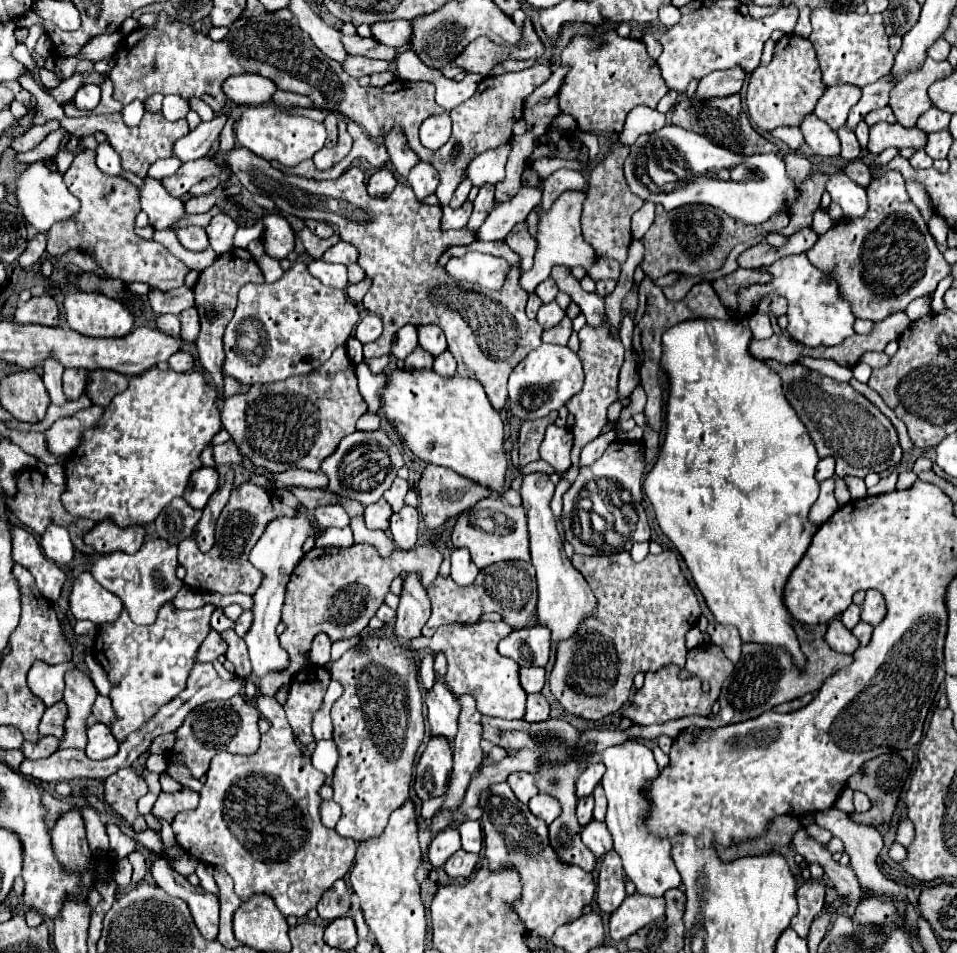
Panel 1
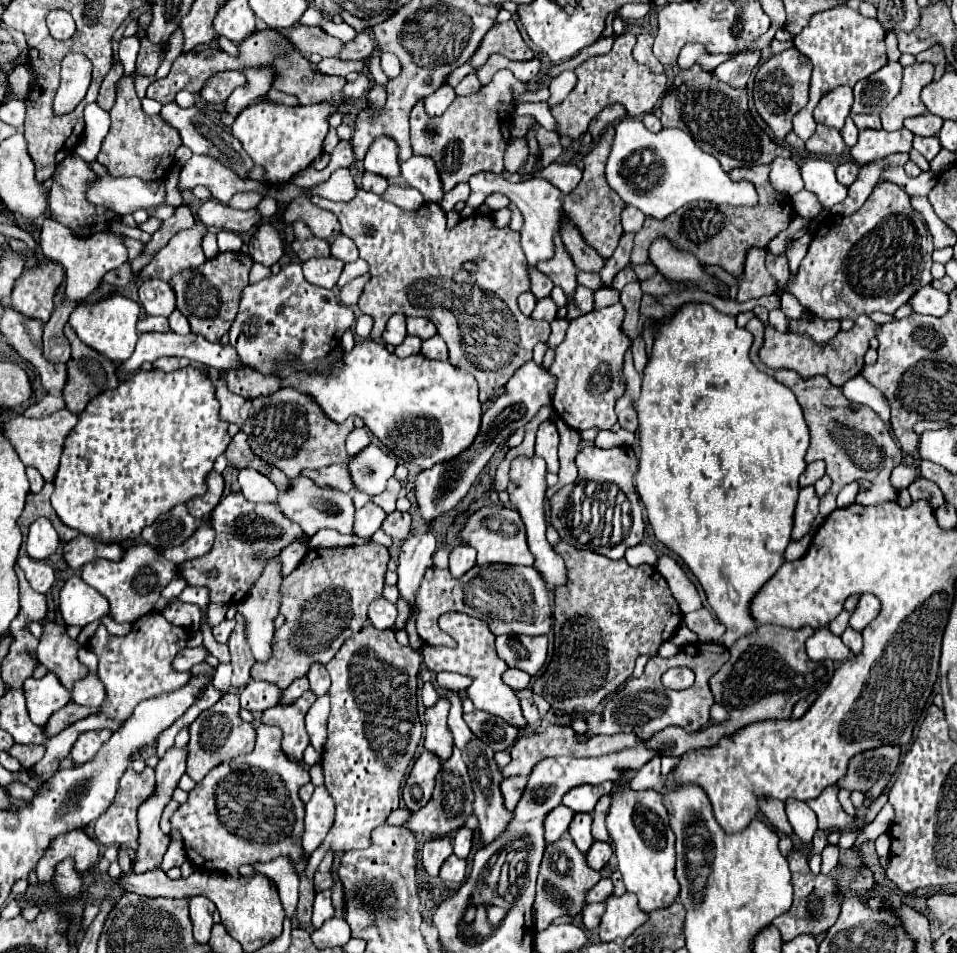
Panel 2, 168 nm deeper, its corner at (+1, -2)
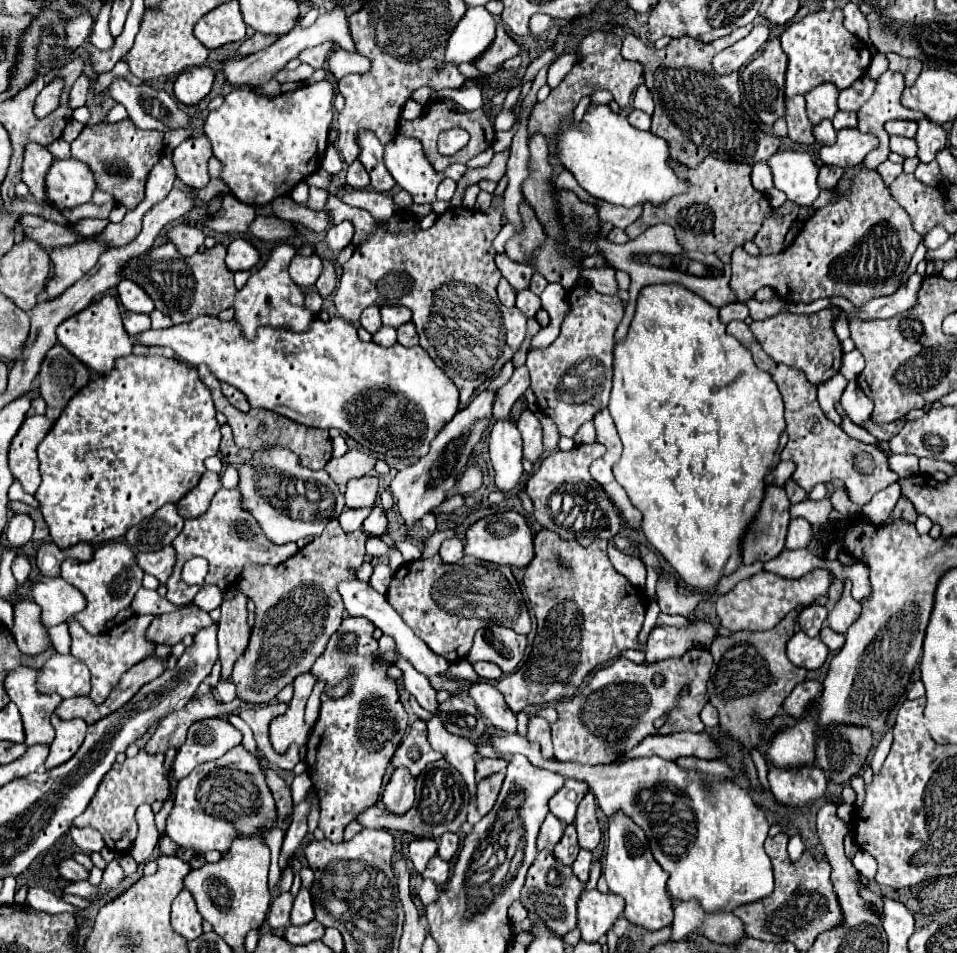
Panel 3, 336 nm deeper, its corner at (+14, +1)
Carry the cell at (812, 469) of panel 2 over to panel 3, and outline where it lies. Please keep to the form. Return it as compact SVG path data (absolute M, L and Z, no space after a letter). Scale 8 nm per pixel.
M779 462L777 468L765 478L767 484L775 484L775 486L785 486L785 482L791 478L795 470L795 464L793 462Z

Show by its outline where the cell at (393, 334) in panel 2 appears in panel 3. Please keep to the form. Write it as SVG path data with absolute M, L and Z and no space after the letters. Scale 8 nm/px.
M377 306L365 308L363 314L361 314L361 326L363 326L367 332L375 334L375 332L383 326L383 324L381 324L381 310L379 310Z

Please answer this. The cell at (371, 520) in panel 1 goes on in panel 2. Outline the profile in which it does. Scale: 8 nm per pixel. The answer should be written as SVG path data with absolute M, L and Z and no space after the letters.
M368 501L362 509L356 511L354 535L358 535L358 537L372 537L380 529L384 519L386 519L386 513L382 513L382 509L378 509L378 505Z

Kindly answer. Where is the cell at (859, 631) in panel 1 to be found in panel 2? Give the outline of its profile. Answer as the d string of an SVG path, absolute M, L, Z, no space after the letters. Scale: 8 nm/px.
M846 629L842 635L840 635L840 639L842 639L842 643L856 655L860 649L862 649L862 635L858 633L858 631L854 631L854 629Z

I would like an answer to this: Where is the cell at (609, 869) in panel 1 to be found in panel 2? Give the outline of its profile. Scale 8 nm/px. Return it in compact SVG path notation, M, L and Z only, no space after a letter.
M592 903L592 905L588 905L584 909L584 913L582 913L582 925L584 925L584 929L592 933L598 927L598 923L600 923L602 913L604 913L604 903Z

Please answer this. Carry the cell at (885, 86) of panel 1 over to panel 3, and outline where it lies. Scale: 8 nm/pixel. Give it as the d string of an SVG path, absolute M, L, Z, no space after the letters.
M869 74L861 76L857 82L853 82L853 86L839 92L839 100L837 100L839 110L857 112L861 108L861 104L865 104L873 96L875 86L877 86L877 80L873 80Z

